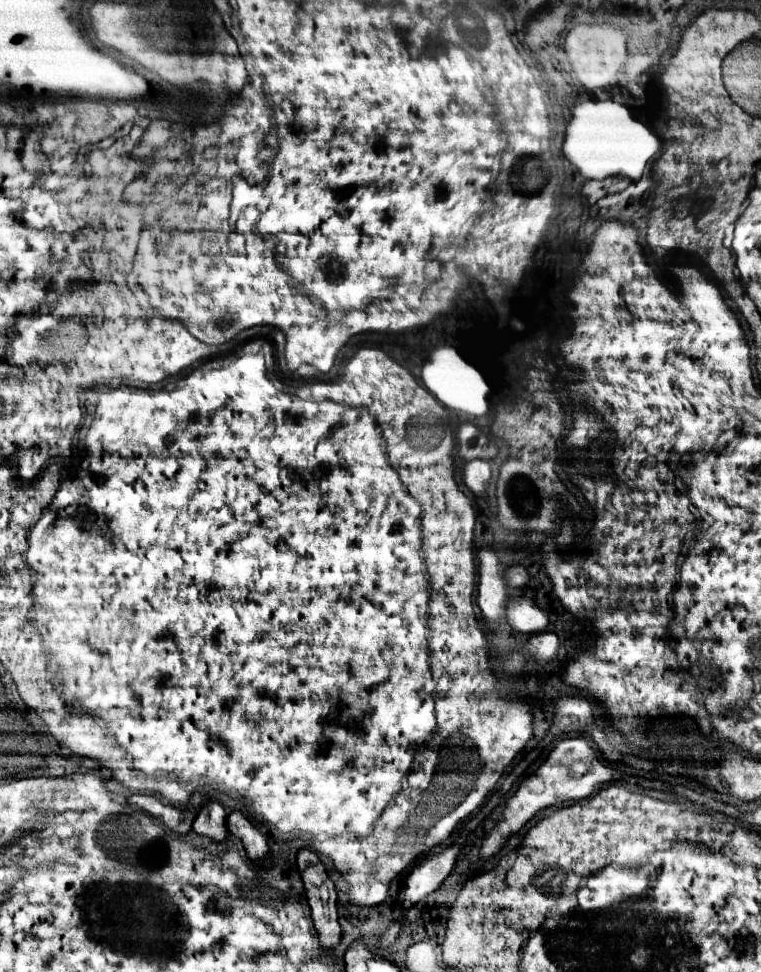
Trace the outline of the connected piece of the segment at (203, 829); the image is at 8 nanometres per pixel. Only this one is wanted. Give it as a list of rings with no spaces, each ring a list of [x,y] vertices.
[[[205,800],[199,814],[195,816],[193,830],[201,836],[209,836],[215,842],[221,842],[227,838],[227,826],[225,826],[225,808],[217,800]]]

